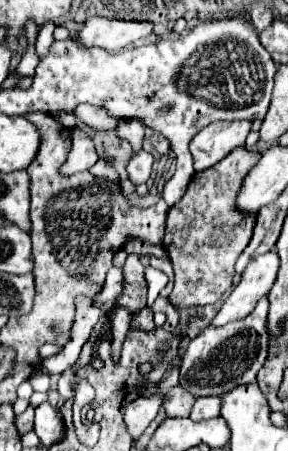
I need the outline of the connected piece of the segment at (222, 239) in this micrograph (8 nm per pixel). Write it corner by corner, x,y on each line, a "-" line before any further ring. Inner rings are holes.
243,146
231,150
231,154
213,168
197,172
185,196
169,208
163,248
175,268
175,288
169,296
175,308
215,304
231,288
233,266
249,244
255,226
255,216
241,212
235,206
235,198
243,186
245,174
249,174
259,160
261,152

